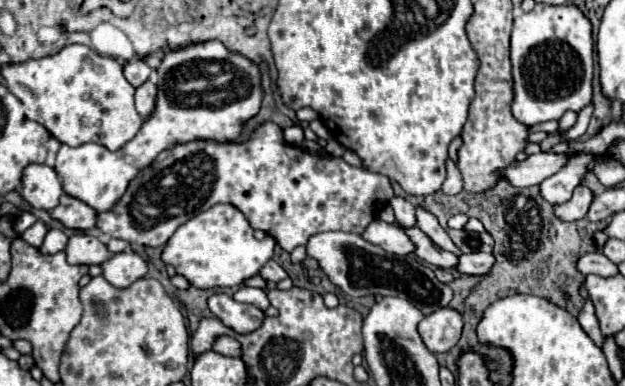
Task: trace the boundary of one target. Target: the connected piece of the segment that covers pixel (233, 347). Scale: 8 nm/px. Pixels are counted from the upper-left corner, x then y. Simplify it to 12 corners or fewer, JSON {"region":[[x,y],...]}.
{"region":[[226,335],[214,339],[212,351],[242,357],[242,345]]}

